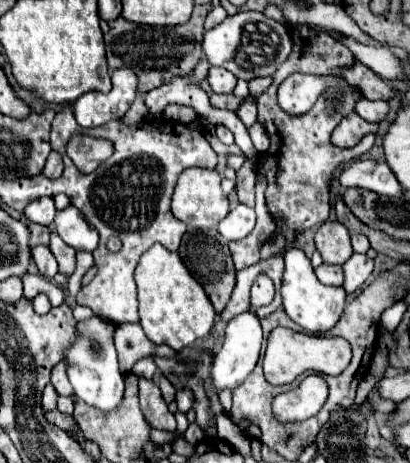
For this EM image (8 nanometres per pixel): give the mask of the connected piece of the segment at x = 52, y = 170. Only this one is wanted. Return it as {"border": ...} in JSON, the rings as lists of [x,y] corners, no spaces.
{"border":[[[52,151],[48,155],[48,161],[46,161],[46,167],[44,167],[42,175],[50,177],[50,179],[58,179],[62,175],[62,157],[56,151]]]}

